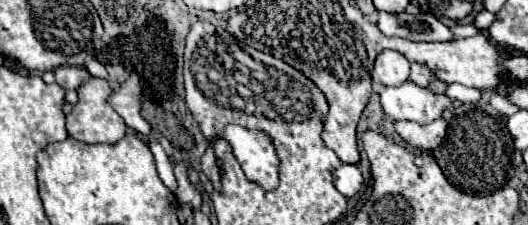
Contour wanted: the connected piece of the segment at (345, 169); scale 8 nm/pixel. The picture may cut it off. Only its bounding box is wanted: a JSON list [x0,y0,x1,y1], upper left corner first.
[333,165,363,197]

